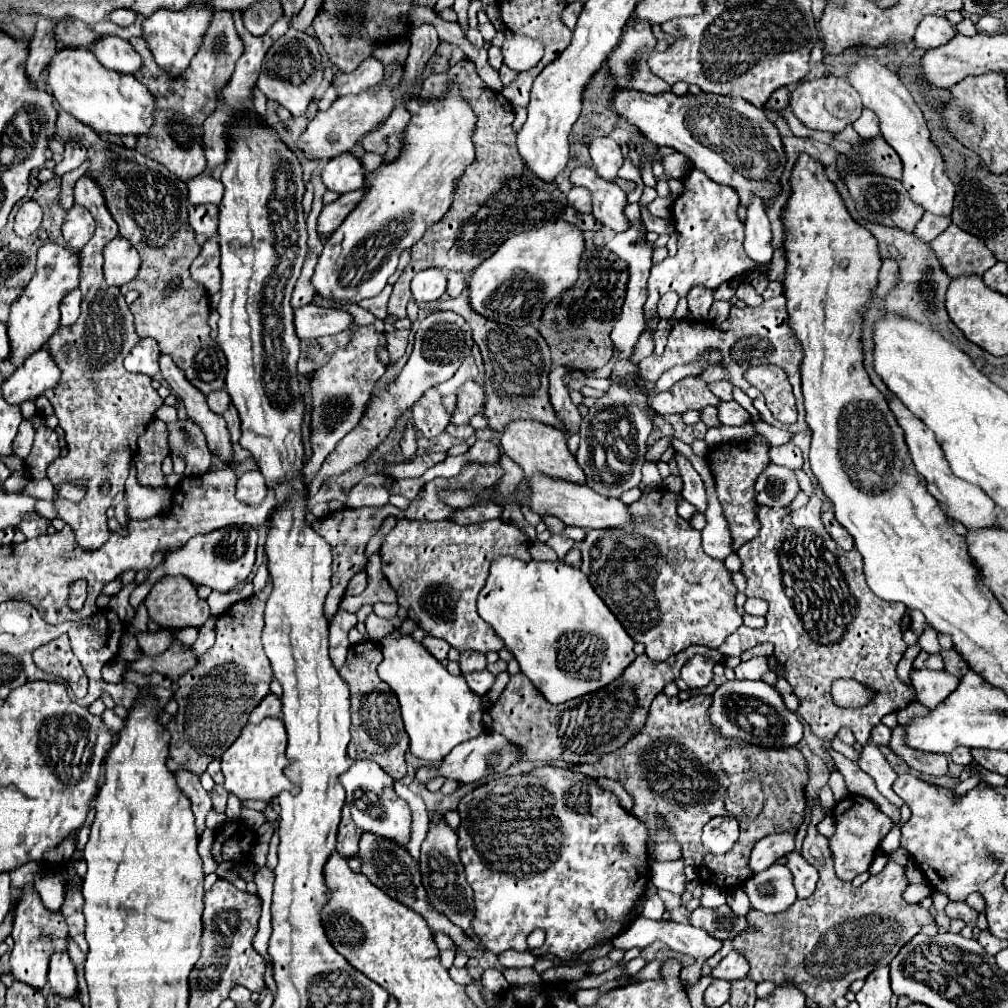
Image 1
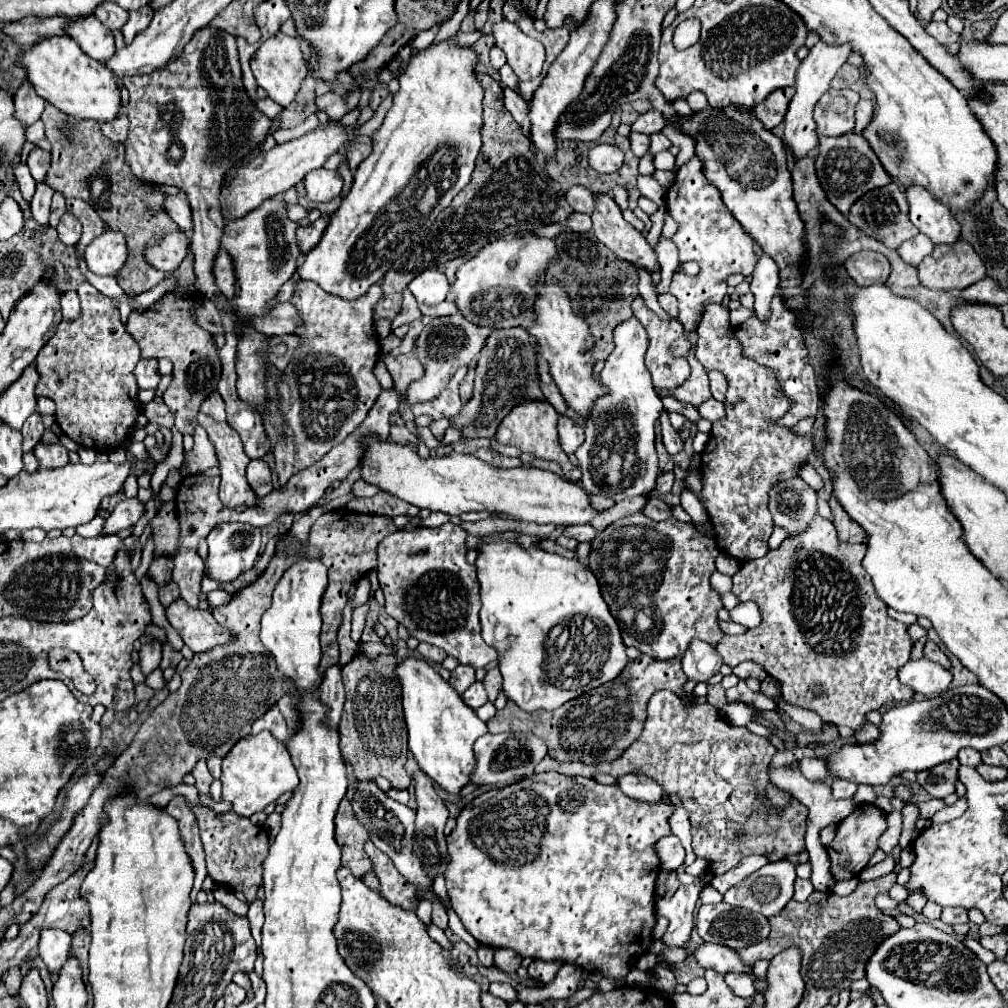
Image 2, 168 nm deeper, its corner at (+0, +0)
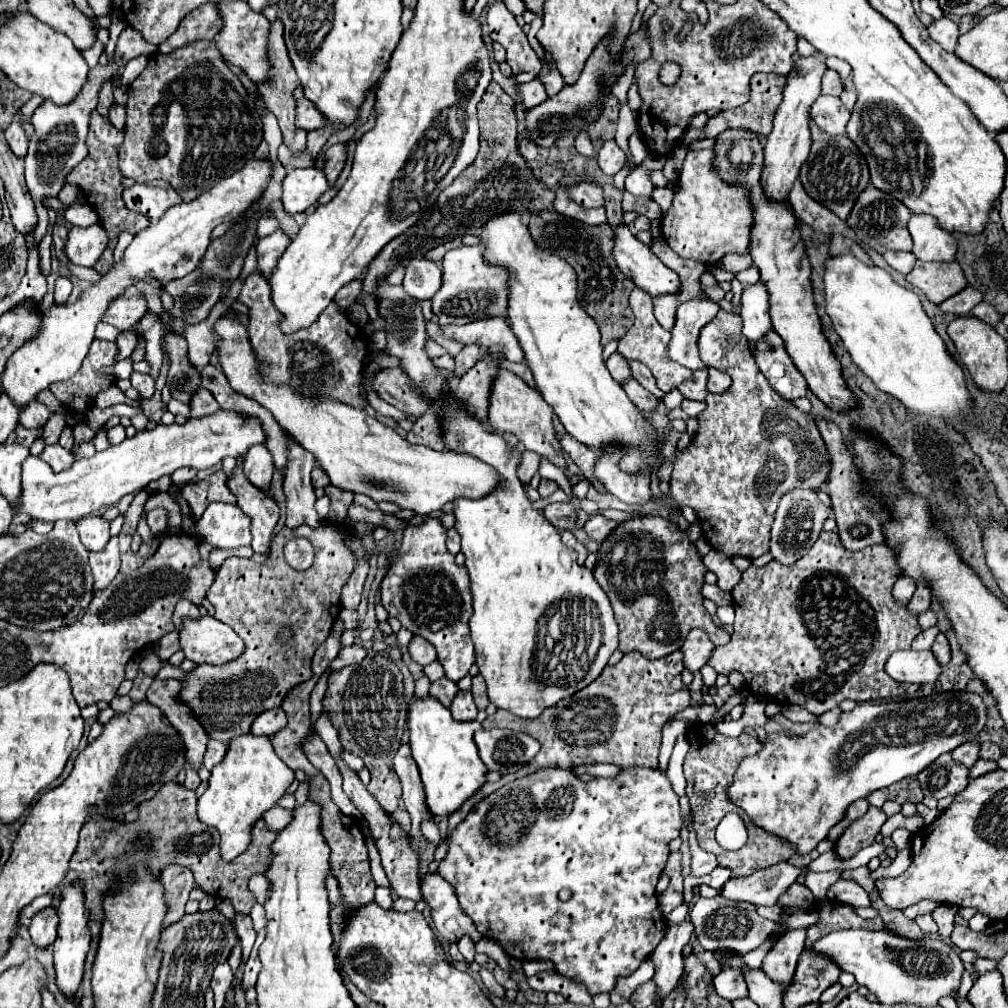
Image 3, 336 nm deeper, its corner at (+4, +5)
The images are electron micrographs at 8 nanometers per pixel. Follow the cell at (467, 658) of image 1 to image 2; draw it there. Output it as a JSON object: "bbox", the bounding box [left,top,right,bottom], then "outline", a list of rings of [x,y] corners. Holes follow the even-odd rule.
{"bbox":[449,665,475,695],"outline":[[[459,665],[459,667],[451,673],[451,677],[449,677],[449,685],[451,685],[459,695],[461,695],[465,689],[469,689],[473,681],[475,681],[475,671],[473,671],[471,667],[467,667],[467,665]]]}

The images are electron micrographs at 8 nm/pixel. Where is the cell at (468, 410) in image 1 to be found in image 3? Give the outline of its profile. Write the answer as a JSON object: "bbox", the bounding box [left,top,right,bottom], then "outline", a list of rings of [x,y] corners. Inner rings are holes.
{"bbox":[455,346,481,378],"outline":[[[465,346],[457,356],[455,356],[455,376],[461,378],[475,362],[481,358],[481,350],[477,346]]]}

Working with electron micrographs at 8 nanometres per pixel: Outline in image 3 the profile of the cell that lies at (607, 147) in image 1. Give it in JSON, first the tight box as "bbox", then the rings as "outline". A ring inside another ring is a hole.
{"bbox":[597,140,625,176],"outline":[[[607,140],[607,142],[603,142],[603,146],[601,146],[599,154],[597,154],[597,162],[599,162],[599,168],[605,174],[613,176],[623,168],[625,152],[615,144],[615,140]]]}

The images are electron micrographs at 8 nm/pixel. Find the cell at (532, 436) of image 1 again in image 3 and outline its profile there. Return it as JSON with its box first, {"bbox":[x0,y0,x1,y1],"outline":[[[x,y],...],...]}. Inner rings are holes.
{"bbox":[489,370,567,470],"outline":[[[503,370],[497,376],[497,382],[493,382],[493,398],[489,406],[489,424],[495,432],[509,432],[517,436],[525,444],[527,450],[537,452],[541,456],[547,456],[557,468],[567,470],[567,462],[561,452],[559,438],[553,428],[553,410],[551,406],[541,398],[541,392],[535,388],[529,388],[519,376],[511,374],[509,370]]]}

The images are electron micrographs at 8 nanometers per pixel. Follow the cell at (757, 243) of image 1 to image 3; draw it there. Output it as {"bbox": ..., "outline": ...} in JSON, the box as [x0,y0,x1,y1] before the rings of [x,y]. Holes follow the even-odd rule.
{"bbox":[741,280,771,342],"outline":[[[757,280],[755,284],[745,286],[741,298],[741,318],[743,318],[743,334],[749,342],[761,340],[765,332],[771,328],[769,290],[765,282]]]}

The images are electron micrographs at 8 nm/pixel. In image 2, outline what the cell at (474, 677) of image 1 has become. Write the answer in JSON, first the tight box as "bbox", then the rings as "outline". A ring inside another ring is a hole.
{"bbox":[461,681,487,711],"outline":[[[475,681],[475,683],[461,695],[461,699],[463,699],[471,709],[477,711],[481,705],[487,703],[487,691],[485,691],[485,687],[483,687],[481,681]]]}

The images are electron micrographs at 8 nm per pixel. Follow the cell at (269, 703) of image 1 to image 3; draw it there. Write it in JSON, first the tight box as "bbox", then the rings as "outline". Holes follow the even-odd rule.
{"bbox":[251,708,287,736],"outline":[[[275,708],[275,710],[265,710],[263,714],[259,714],[251,726],[251,732],[263,734],[263,736],[275,736],[285,726],[287,726],[287,714],[283,712],[283,708]]]}

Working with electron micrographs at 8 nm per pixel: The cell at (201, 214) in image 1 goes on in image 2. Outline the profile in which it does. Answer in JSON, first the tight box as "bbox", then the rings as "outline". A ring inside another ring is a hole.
{"bbox":[165,193,193,231],"outline":[[[177,193],[177,195],[165,195],[165,211],[169,211],[169,217],[181,227],[191,231],[193,229],[193,219],[191,219],[191,209],[187,205],[187,195]]]}

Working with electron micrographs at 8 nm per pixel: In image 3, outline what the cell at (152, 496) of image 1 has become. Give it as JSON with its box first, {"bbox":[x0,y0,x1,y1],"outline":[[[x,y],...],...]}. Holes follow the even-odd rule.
{"bbox":[77,516,111,550],"outline":[[[89,516],[77,522],[77,530],[81,536],[81,542],[87,550],[103,550],[107,546],[107,538],[111,538],[109,534],[109,520],[105,520],[103,516]]]}

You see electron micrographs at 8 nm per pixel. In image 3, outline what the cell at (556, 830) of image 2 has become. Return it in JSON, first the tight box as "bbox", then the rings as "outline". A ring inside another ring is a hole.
{"bbox":[437,768,683,994],"outline":[[[541,768],[525,778],[519,778],[487,798],[483,798],[469,814],[467,818],[447,836],[447,856],[439,862],[437,872],[455,888],[461,910],[473,920],[475,928],[483,938],[497,940],[503,950],[517,960],[553,960],[557,966],[557,972],[575,980],[583,982],[589,990],[589,994],[599,994],[599,992],[611,992],[617,984],[617,978],[633,974],[643,960],[657,948],[657,942],[663,938],[665,930],[665,918],[659,912],[657,904],[657,894],[655,886],[657,880],[663,872],[663,866],[669,856],[667,844],[679,836],[679,830],[683,826],[681,820],[681,810],[679,810],[679,798],[671,788],[671,782],[667,780],[665,772],[651,770],[651,768],[631,768],[623,770],[615,778],[593,778],[589,782],[579,780],[573,776],[569,770],[561,768]],[[569,888],[571,898],[567,902],[559,900],[559,890]]]}

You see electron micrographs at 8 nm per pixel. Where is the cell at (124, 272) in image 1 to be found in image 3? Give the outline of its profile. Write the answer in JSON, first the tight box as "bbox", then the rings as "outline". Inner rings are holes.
{"bbox":[65,224,109,266],"outline":[[[93,224],[89,228],[73,226],[69,230],[69,240],[65,244],[65,252],[73,264],[79,266],[95,266],[101,258],[103,250],[107,248],[109,236],[103,226]]]}

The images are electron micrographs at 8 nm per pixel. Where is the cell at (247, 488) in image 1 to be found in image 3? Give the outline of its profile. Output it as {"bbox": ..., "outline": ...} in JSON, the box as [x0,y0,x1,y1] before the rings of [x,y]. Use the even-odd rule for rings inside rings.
{"bbox":[243,444,275,490],"outline":[[[261,444],[251,446],[243,458],[243,466],[245,466],[245,476],[253,486],[269,490],[275,464],[271,454],[265,450],[265,446]]]}

